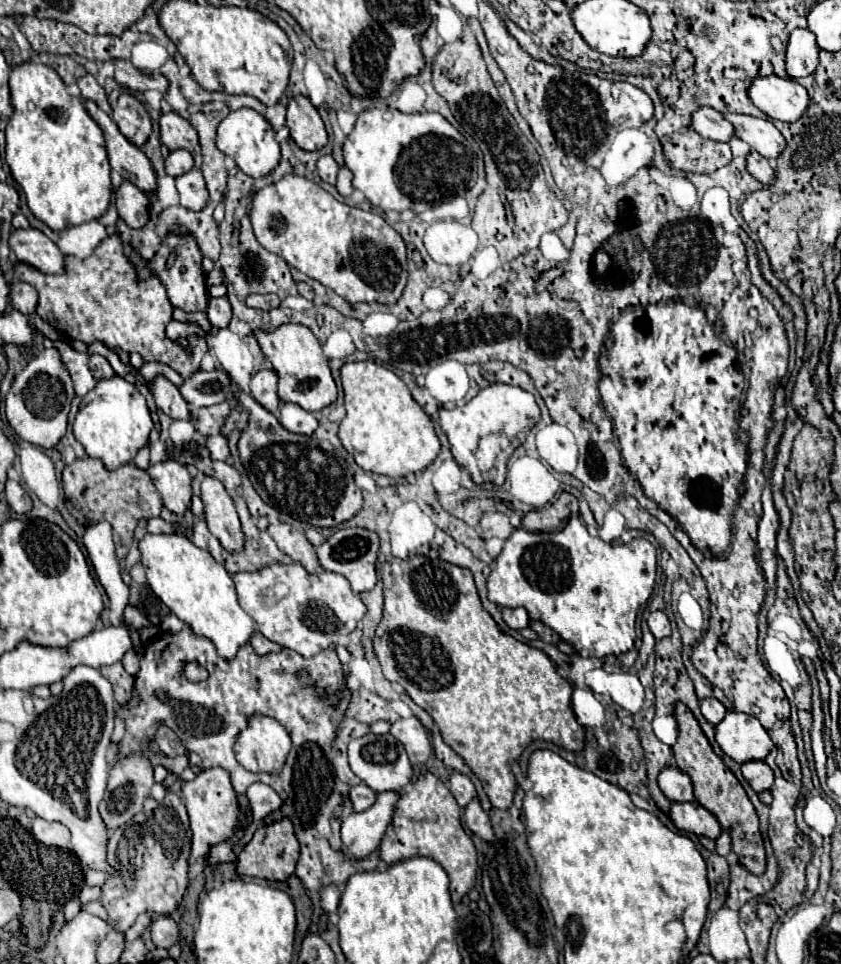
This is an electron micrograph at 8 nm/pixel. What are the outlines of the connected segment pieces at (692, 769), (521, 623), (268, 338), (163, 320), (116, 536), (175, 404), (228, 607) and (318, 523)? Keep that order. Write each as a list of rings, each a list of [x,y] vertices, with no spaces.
[[[679,703],[675,707],[675,719],[679,725],[679,739],[671,749],[673,749],[677,769],[681,769],[683,773],[687,773],[691,777],[695,801],[699,801],[699,805],[703,805],[707,811],[711,811],[717,817],[717,821],[721,823],[721,827],[729,833],[729,837],[733,841],[733,853],[739,857],[739,863],[753,875],[763,875],[765,873],[765,849],[763,849],[763,839],[759,833],[759,819],[753,809],[753,803],[749,801],[749,797],[747,797],[745,789],[741,787],[741,783],[737,781],[737,777],[725,767],[721,757],[717,757],[713,753],[697,719],[683,703]]]
[[[517,607],[517,609],[501,609],[501,617],[503,621],[511,627],[511,629],[525,629],[529,625],[529,615],[523,607]]]
[[[287,323],[287,325],[279,325],[273,331],[255,329],[255,339],[265,359],[271,363],[271,369],[277,373],[277,381],[279,381],[277,393],[281,403],[295,403],[315,413],[329,407],[337,399],[337,387],[331,377],[327,359],[321,351],[317,337],[311,333],[311,329],[303,325]]]
[[[105,237],[91,257],[69,257],[69,267],[59,275],[45,275],[23,263],[15,265],[15,275],[37,289],[37,315],[61,335],[87,345],[93,341],[103,341],[109,349],[121,347],[127,353],[137,351],[145,361],[169,365],[183,379],[191,377],[199,369],[199,361],[207,351],[205,339],[189,337],[193,355],[187,355],[177,343],[165,339],[165,327],[173,313],[165,287],[159,279],[145,279],[143,283],[137,283],[133,265],[123,255],[119,237]]]
[[[85,457],[85,459],[77,459],[73,465],[67,465],[63,469],[61,479],[63,479],[63,491],[65,491],[65,505],[81,527],[89,527],[103,519],[111,523],[113,541],[115,541],[119,559],[123,559],[131,549],[137,523],[141,519],[159,517],[163,509],[161,495],[155,489],[147,471],[141,471],[139,467],[133,467],[133,465],[123,465],[115,471],[107,471],[101,461]]]
[[[157,375],[147,385],[155,399],[155,405],[163,409],[165,415],[169,415],[171,419],[189,419],[189,405],[185,403],[179,389],[169,379],[165,379],[163,375]]]
[[[147,533],[139,543],[139,551],[147,583],[153,593],[199,637],[207,637],[223,659],[231,661],[235,653],[253,637],[255,621],[237,603],[235,585],[225,567],[219,565],[209,551],[195,547],[185,535],[179,533]]]
[[[237,387],[237,391],[235,391],[235,399],[239,401],[239,405],[245,407],[247,415],[249,415],[247,427],[241,431],[241,437],[239,437],[239,443],[237,443],[239,457],[241,457],[241,463],[243,463],[245,471],[247,471],[249,481],[253,483],[255,491],[259,493],[259,497],[267,505],[271,505],[273,509],[277,509],[277,511],[281,511],[281,513],[285,513],[285,515],[289,515],[293,519],[299,519],[299,521],[309,523],[309,525],[315,525],[315,527],[337,527],[339,523],[349,521],[355,513],[359,513],[363,509],[363,495],[355,487],[353,475],[343,469],[343,465],[335,459],[333,453],[323,451],[317,445],[317,439],[315,437],[297,435],[297,433],[287,431],[277,421],[277,417],[273,413],[269,413],[267,409],[263,409],[241,387]]]

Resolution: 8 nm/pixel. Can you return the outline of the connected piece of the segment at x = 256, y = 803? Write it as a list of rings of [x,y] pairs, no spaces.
[[[253,783],[249,789],[247,789],[247,799],[251,803],[252,811],[252,823],[249,829],[246,831],[245,835],[240,839],[236,846],[242,849],[253,837],[254,832],[257,827],[262,823],[263,819],[277,811],[281,807],[281,797],[265,783]]]

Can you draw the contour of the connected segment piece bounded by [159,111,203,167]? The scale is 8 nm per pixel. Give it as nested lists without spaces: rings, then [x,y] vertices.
[[[169,111],[169,113],[161,115],[159,127],[161,127],[161,143],[163,145],[167,145],[169,149],[189,149],[195,159],[195,167],[201,167],[203,155],[201,155],[197,131],[191,127],[191,123],[187,119]]]

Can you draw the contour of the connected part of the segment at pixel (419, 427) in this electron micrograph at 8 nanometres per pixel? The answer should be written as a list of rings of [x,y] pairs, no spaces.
[[[353,361],[341,367],[341,381],[347,413],[339,423],[339,439],[363,471],[403,477],[433,463],[441,449],[433,423],[393,371],[373,361]]]

